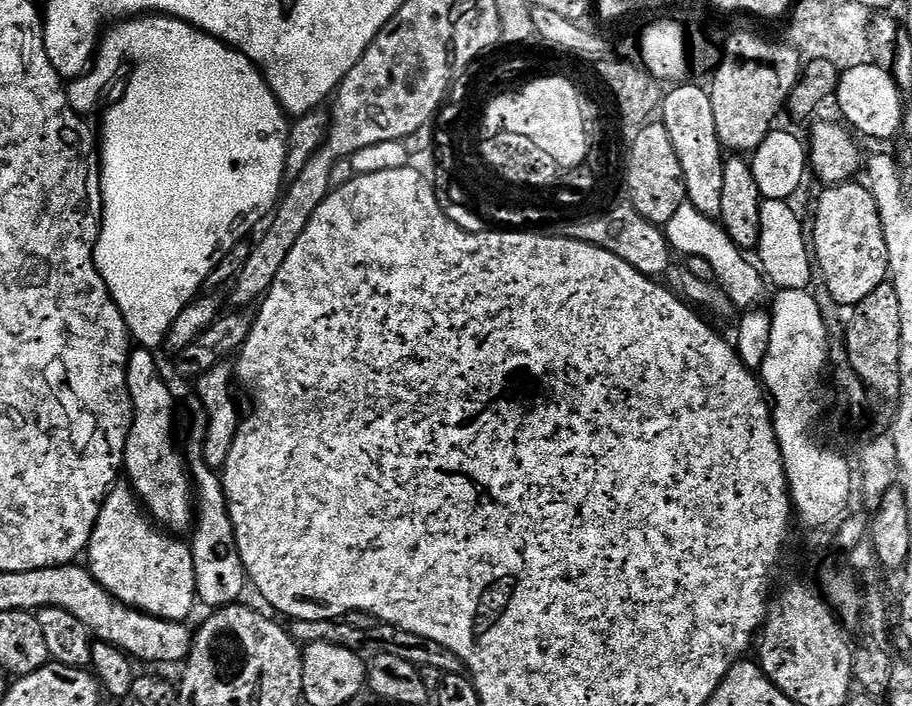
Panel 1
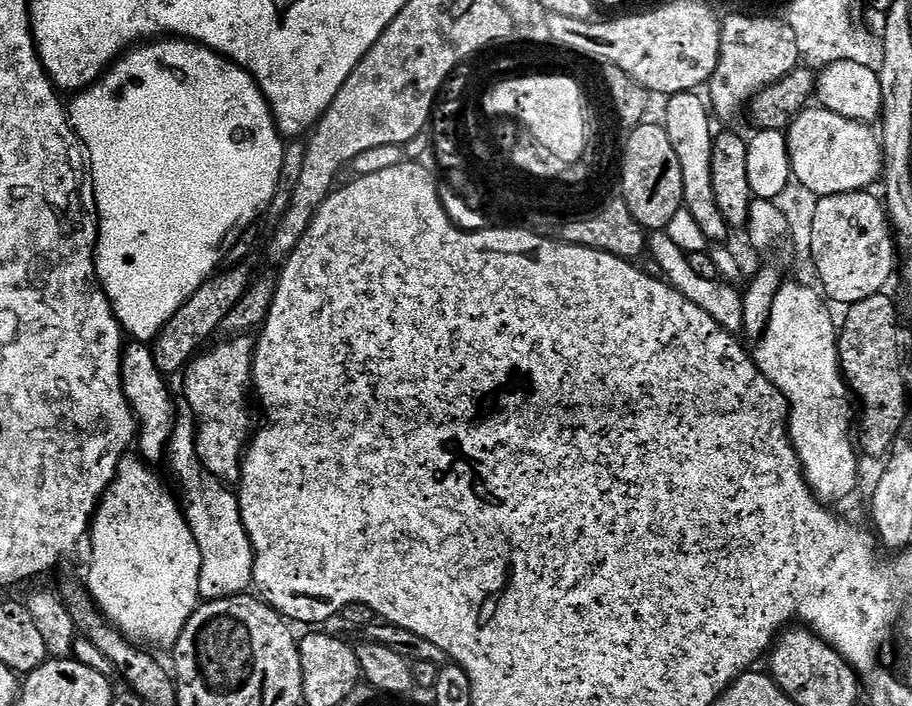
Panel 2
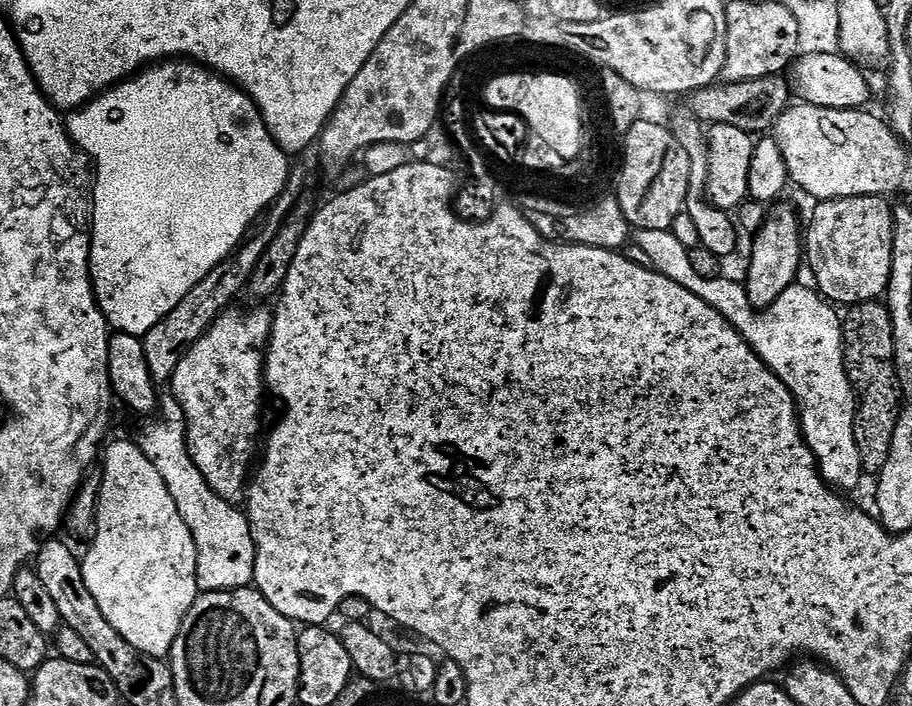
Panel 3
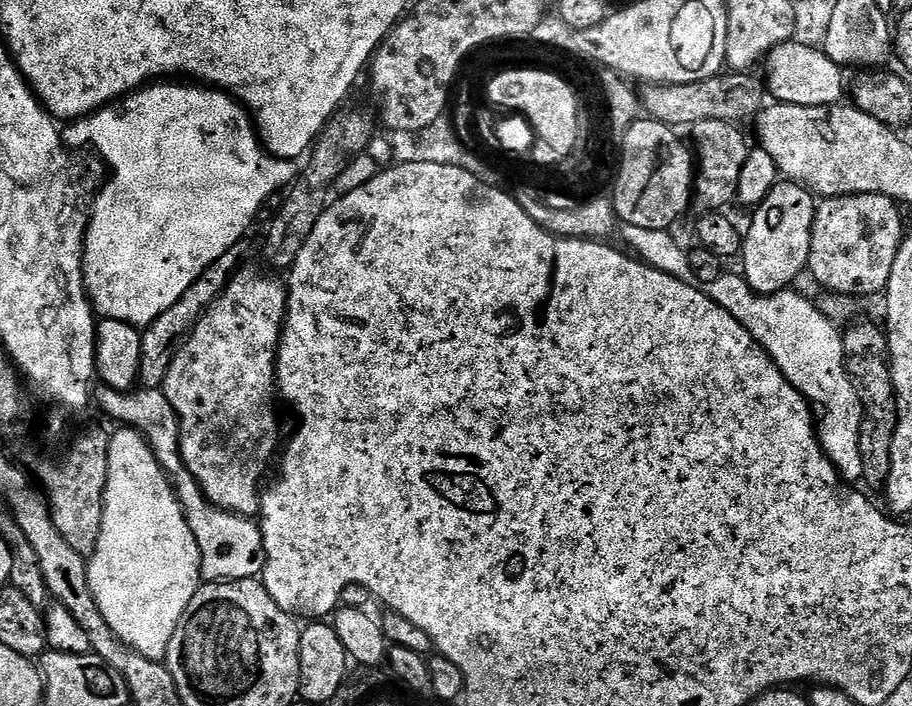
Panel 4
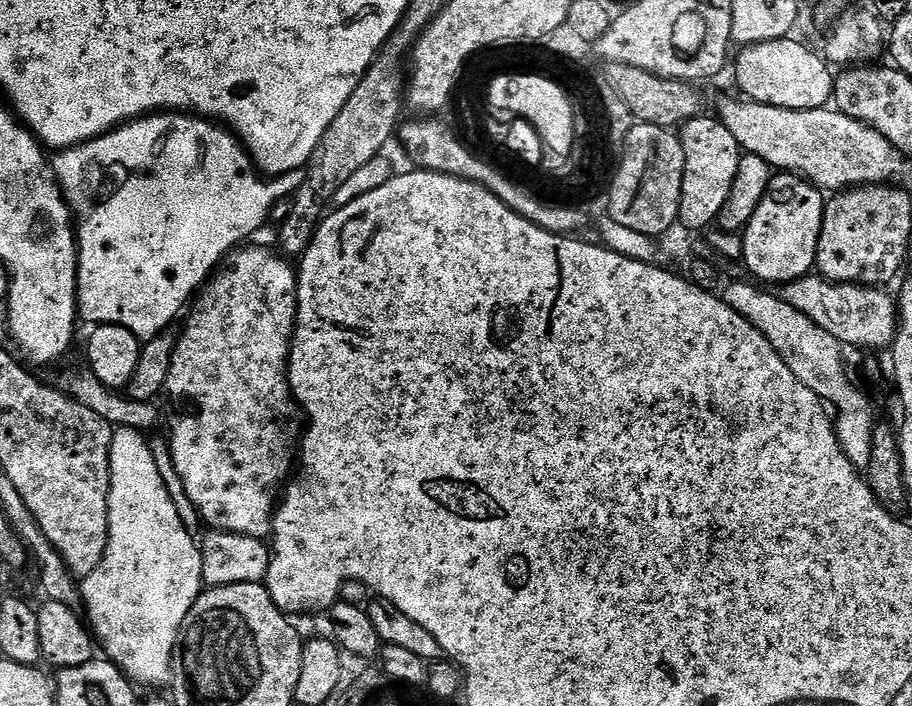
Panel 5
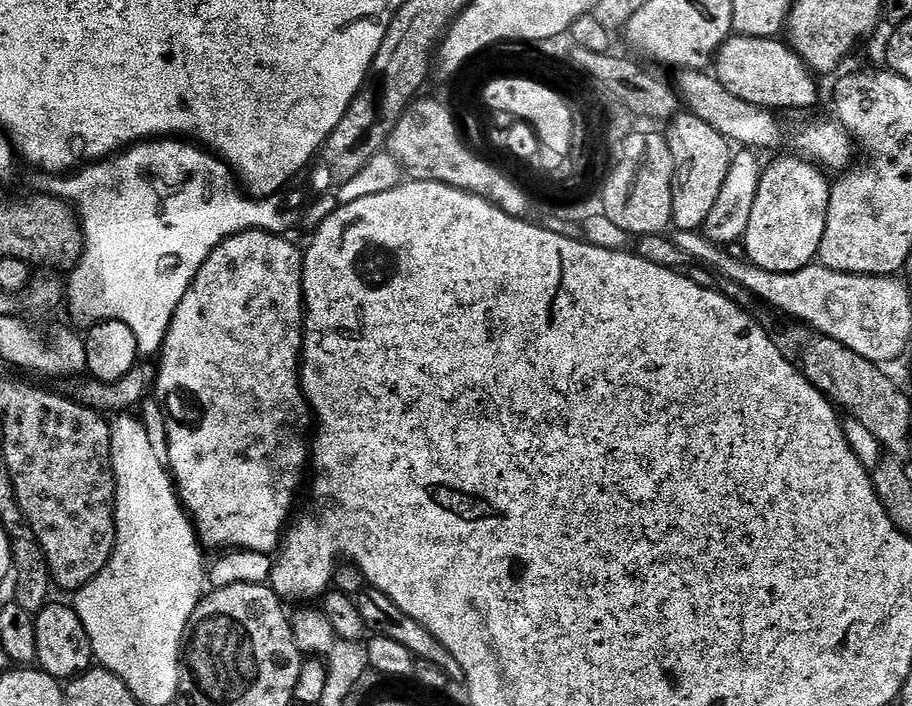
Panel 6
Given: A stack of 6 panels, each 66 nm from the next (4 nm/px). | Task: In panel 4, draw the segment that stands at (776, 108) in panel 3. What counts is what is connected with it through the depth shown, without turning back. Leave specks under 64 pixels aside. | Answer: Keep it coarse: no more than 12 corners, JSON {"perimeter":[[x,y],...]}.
{"perimeter":[[741,73],[645,85],[641,107],[675,128],[753,121],[765,83]]}

